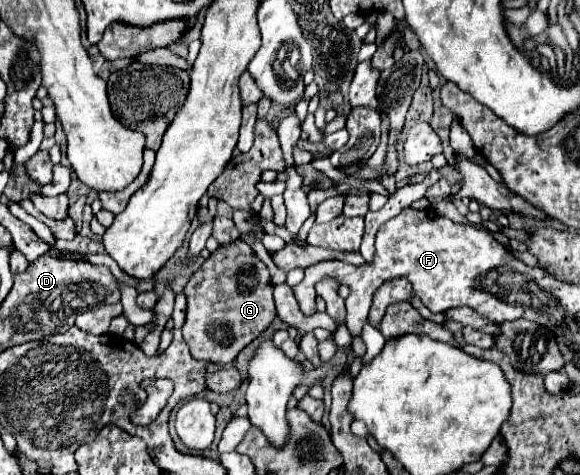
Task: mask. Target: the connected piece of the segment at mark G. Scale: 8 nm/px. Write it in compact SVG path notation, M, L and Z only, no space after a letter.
M243 239L217 247L217 251L193 273L183 293L187 297L183 337L191 355L199 361L217 365L231 363L237 353L259 337L277 317L269 269Z

